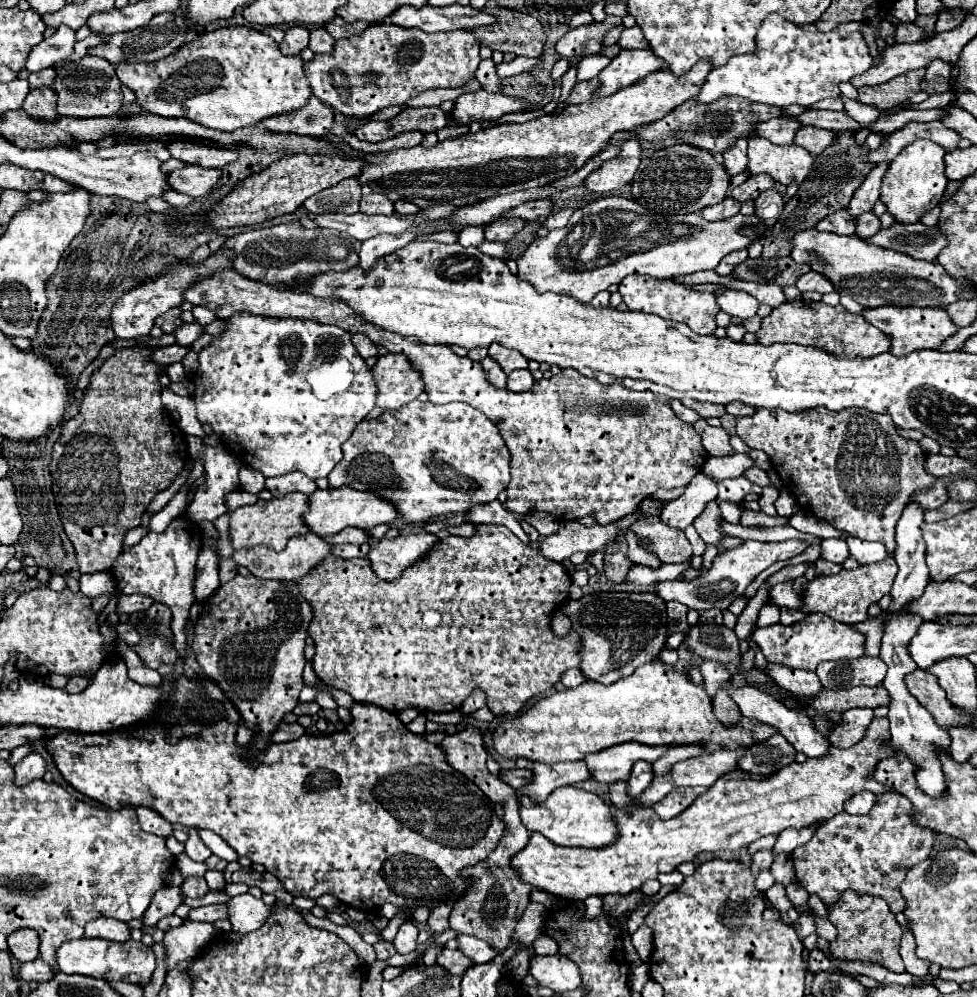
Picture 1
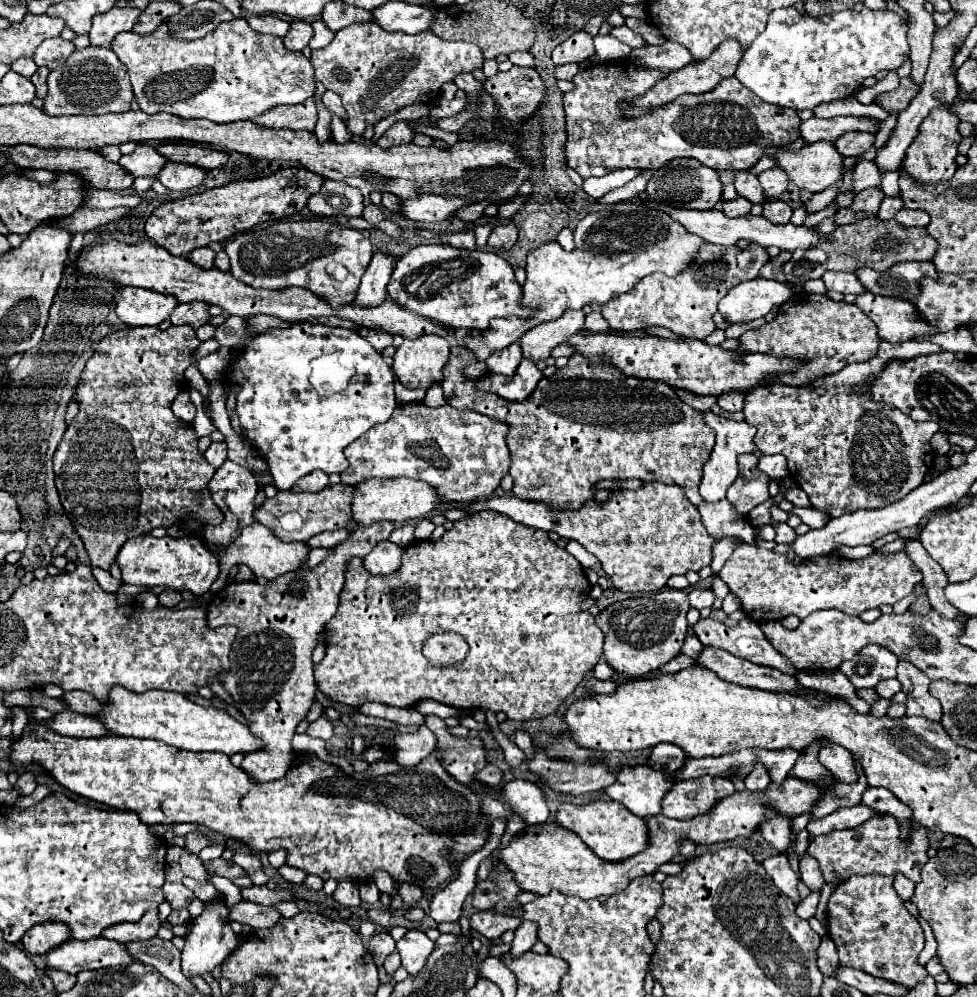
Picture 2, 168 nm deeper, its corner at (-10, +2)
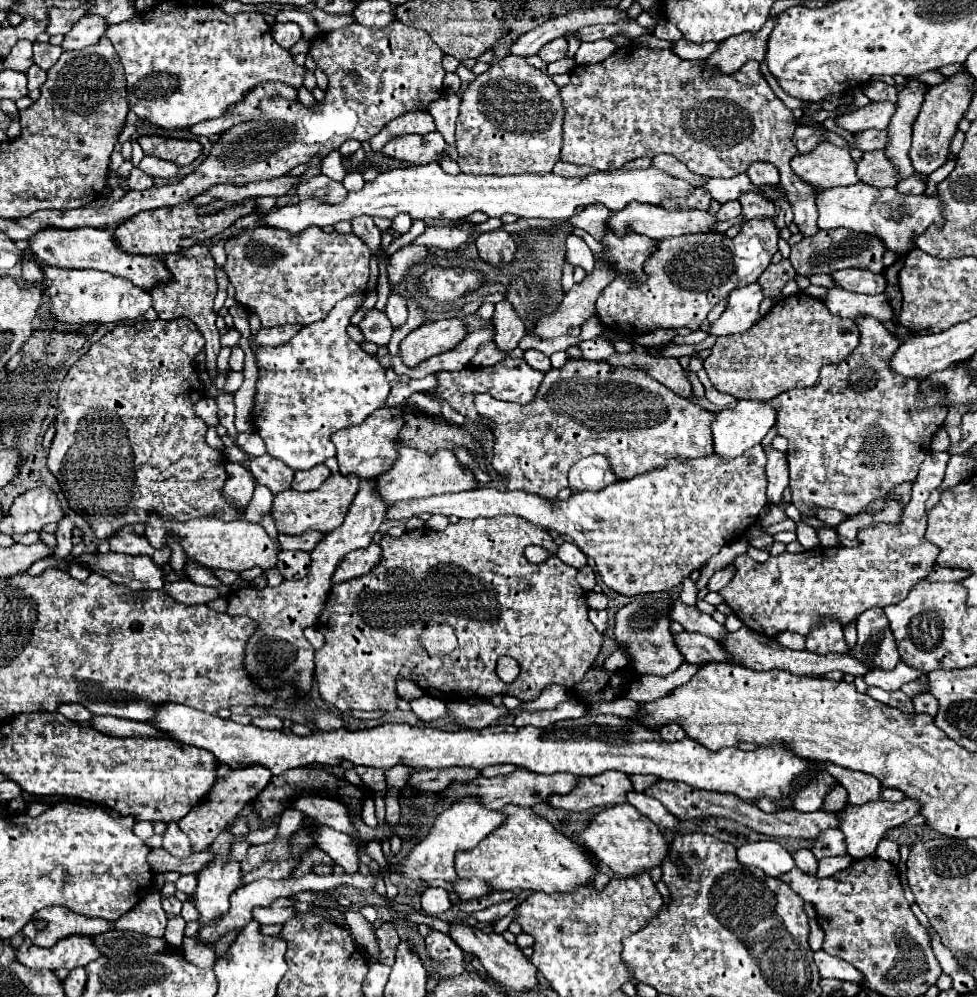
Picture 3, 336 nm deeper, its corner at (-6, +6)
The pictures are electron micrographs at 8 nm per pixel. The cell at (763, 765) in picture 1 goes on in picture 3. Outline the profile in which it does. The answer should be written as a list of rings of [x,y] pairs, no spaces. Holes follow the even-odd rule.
[[[633,775],[631,781],[633,781],[635,789],[643,793],[645,789],[649,789],[649,785],[655,785],[659,781],[659,777],[653,777],[653,775]]]

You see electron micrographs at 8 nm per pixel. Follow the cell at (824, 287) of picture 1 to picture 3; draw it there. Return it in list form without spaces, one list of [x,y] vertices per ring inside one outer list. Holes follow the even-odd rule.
[[[839,269],[831,273],[833,281],[847,291],[863,293],[863,295],[875,295],[885,291],[885,279],[883,275],[869,273],[865,269]]]

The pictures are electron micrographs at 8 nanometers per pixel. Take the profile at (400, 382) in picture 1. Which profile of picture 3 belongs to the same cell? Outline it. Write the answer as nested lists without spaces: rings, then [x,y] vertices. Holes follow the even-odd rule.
[[[441,319],[425,323],[411,331],[399,345],[399,355],[405,365],[415,367],[433,355],[447,353],[467,335],[465,325],[459,319]]]

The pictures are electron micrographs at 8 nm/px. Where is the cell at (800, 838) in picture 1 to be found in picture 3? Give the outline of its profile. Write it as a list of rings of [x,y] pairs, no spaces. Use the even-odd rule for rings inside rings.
[[[903,799],[901,803],[889,803],[889,801],[871,801],[869,805],[847,805],[841,811],[841,825],[839,829],[843,831],[845,839],[847,839],[847,847],[849,847],[849,855],[853,859],[863,859],[863,857],[871,857],[875,853],[877,843],[881,841],[883,833],[887,829],[893,829],[905,821],[909,821],[911,817],[917,815],[919,803],[913,799]]]

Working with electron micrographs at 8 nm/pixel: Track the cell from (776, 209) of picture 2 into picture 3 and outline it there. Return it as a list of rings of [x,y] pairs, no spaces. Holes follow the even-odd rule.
[[[773,219],[745,221],[739,235],[729,239],[719,233],[697,233],[663,239],[659,249],[645,263],[649,279],[639,287],[629,287],[625,277],[617,277],[607,285],[595,307],[601,323],[623,337],[637,337],[655,329],[687,327],[697,331],[707,313],[737,287],[745,287],[759,279],[777,251],[779,229]]]

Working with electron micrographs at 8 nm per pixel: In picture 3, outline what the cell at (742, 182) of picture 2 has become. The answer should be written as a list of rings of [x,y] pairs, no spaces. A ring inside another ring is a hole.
[[[753,189],[753,193],[745,193],[745,197],[739,197],[739,203],[743,207],[745,219],[755,219],[755,217],[773,217],[775,215],[775,205],[773,201],[765,201],[761,193]]]

